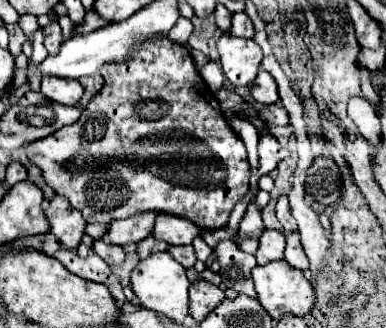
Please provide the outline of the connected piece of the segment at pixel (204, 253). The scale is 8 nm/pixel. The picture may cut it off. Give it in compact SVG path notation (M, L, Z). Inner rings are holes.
M199 235L195 241L193 241L193 247L195 247L195 251L197 251L197 259L199 261L207 261L207 257L211 255L211 247L205 243L205 239Z

